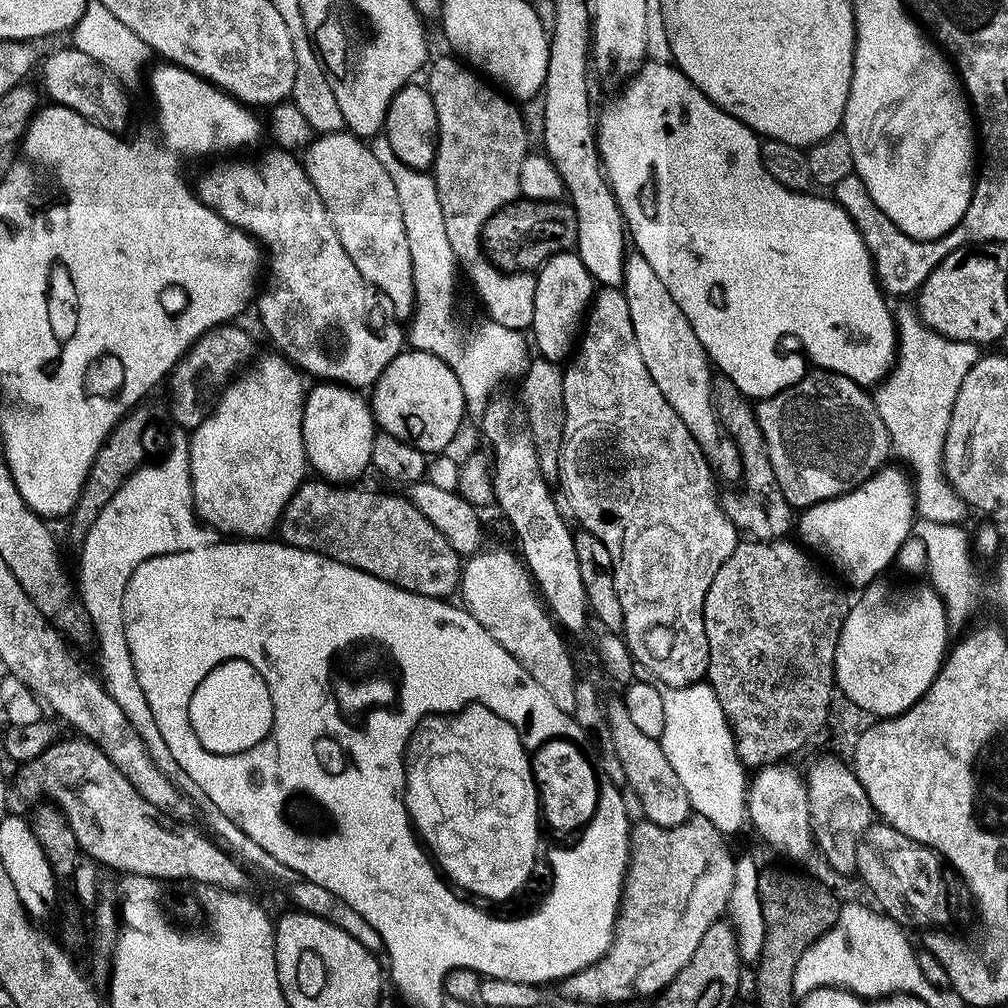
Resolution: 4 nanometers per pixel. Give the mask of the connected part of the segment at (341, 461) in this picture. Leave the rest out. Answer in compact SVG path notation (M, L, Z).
M316 382L307 389L302 414L304 455L317 477L333 484L356 482L372 462L372 443L378 434L372 410L359 391L343 384Z

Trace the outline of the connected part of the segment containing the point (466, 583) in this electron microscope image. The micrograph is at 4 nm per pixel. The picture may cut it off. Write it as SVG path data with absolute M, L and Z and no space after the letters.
M488 546L467 557L462 564L458 596L464 599L461 600L463 607L468 609L478 626L482 626L482 630L486 630L486 634L490 634L490 638L516 659L546 694L550 694L550 702L554 702L558 710L572 714L578 675L564 645L565 637L542 603L523 559L512 552Z

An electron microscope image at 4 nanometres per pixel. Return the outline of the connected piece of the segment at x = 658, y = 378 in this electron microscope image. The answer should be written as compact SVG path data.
M635 250L629 251L624 257L622 291L626 298L626 306L630 306L630 322L634 322L634 338L638 342L642 362L646 362L646 370L650 370L650 378L654 378L654 386L658 386L658 390L666 394L666 402L670 402L678 418L686 422L686 430L690 430L690 434L698 442L698 446L704 452L704 457L714 469L715 475L719 479L721 476L724 480L732 480L735 476L737 479L742 472L740 452L731 439L722 435L722 420L718 415L717 405L714 403L714 372L710 367L710 361L702 342L698 342L698 334L694 334L694 326L690 326L686 314L678 310L678 302L670 298L670 290L662 286L662 278L654 274L650 262L646 262L646 258L642 258L642 254Z

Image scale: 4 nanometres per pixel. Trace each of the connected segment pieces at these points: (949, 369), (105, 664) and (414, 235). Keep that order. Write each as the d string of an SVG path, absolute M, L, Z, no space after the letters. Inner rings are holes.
M911 303L897 304L900 305L894 308L896 362L874 388L878 418L882 418L888 431L891 451L908 463L906 468L915 491L915 511L925 520L960 524L966 505L945 477L944 443L962 378L970 374L970 366L980 359L982 352L975 344L951 340L930 330Z
M182 438L182 440L173 442L168 457L161 464L145 463L125 478L124 484L106 502L105 508L90 526L89 533L86 534L84 543L79 549L81 552L78 599L84 605L88 623L92 625L92 636L100 643L101 673L99 672L99 675L102 677L104 689L108 691L110 698L122 708L122 714L126 716L130 726L134 726L138 738L142 738L150 758L173 782L179 781L182 773L178 762L174 762L174 754L170 754L170 746L166 746L162 733L158 731L158 722L154 722L154 714L150 711L150 702L146 702L146 694L142 694L142 686L138 686L136 681L134 662L124 633L124 595L126 586L130 582L130 574L134 574L134 570L138 570L142 562L162 554L205 548L208 544L217 543L217 540L217 533L198 519L196 507L192 505L192 476L188 473L188 440Z
M430 176L412 177L416 178L394 178L406 242L410 248L414 286L414 303L406 324L406 340L415 351L434 354L442 358L442 362L446 362L450 370L454 370L462 386L465 413L469 417L479 418L484 415L489 400L493 399L495 392L492 391L495 390L496 383L503 376L519 377L527 368L530 344L525 333L518 329L507 329L506 326L493 322L476 324L473 328L468 324L460 324L456 317L458 265L446 238L435 182Z

